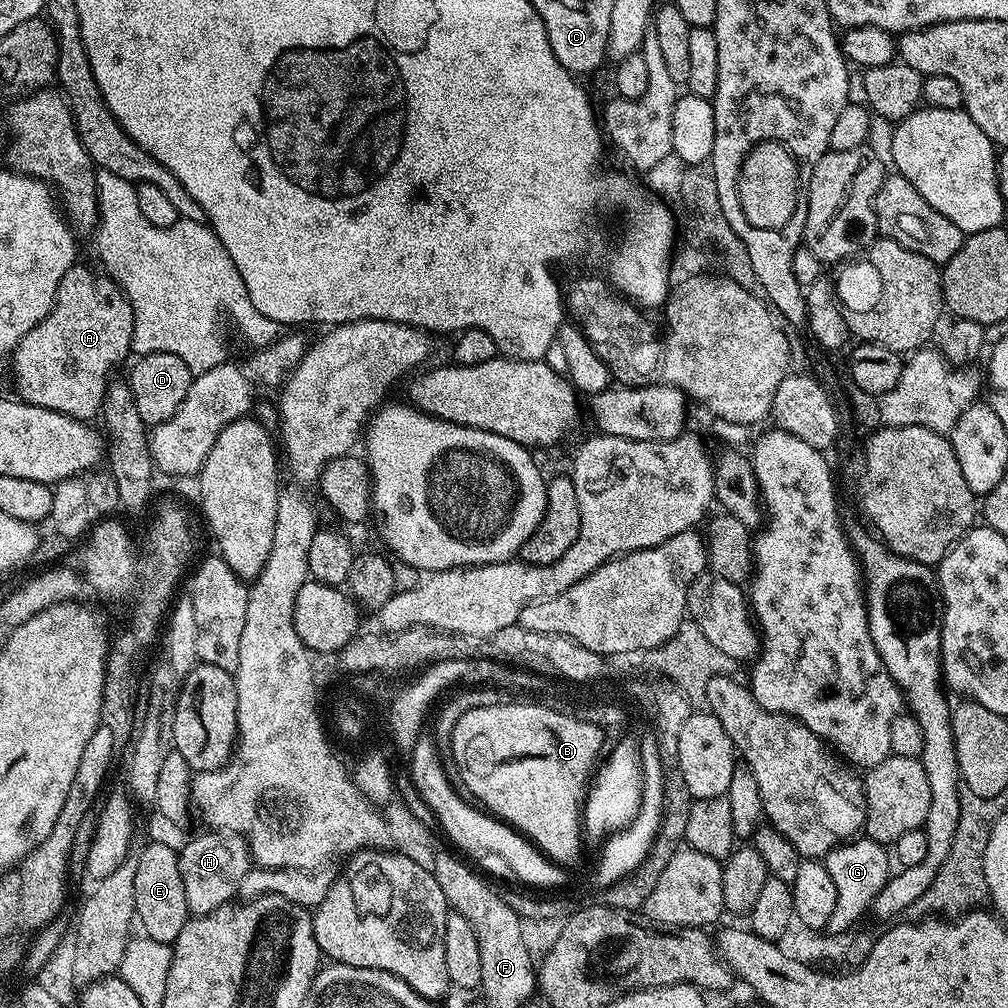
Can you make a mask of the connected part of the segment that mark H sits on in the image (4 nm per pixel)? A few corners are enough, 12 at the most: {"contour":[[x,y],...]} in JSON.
{"contour":[[215,830],[179,854],[192,916],[239,893],[254,864],[244,837]]}

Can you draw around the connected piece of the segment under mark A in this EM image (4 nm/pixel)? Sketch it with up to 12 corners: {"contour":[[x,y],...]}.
{"contour":[[83,262],[10,353],[19,399],[101,415],[133,347],[119,284]]}

